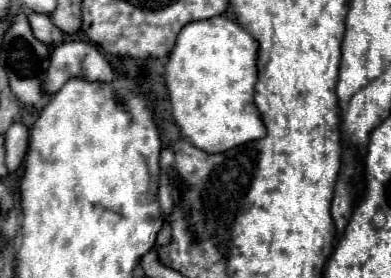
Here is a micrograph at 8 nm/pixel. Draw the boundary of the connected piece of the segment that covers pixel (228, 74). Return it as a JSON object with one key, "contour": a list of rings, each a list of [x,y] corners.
{"contour":[[[215,16],[215,18],[209,18],[209,20],[197,20],[197,22],[189,22],[177,36],[177,44],[169,56],[169,62],[167,62],[167,72],[165,72],[165,80],[167,80],[167,90],[169,90],[169,100],[171,100],[171,114],[174,122],[180,129],[181,136],[187,136],[189,142],[205,152],[225,152],[229,148],[235,148],[235,146],[241,146],[245,142],[251,142],[251,140],[259,140],[267,134],[267,128],[265,128],[265,122],[263,122],[263,116],[261,112],[257,110],[255,102],[253,102],[253,86],[257,82],[257,66],[255,66],[255,58],[257,58],[257,42],[253,40],[253,36],[243,30],[237,22],[233,22],[231,18],[227,16]]]}

